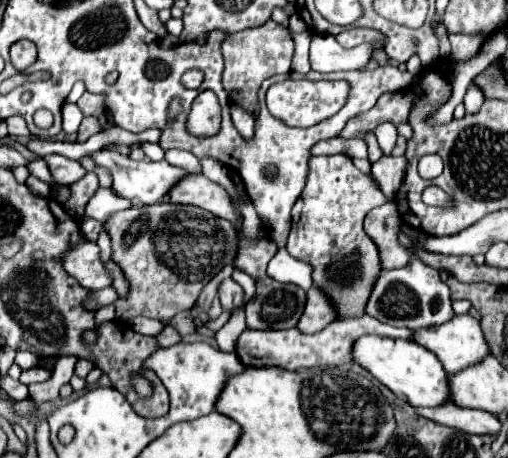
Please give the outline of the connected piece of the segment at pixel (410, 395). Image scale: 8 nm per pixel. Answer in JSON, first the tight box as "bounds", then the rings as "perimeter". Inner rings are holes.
{"bounds":[353,336,451,408],"perimeter":[[[361,336],[359,340],[355,340],[353,346],[353,362],[369,370],[373,378],[377,378],[395,396],[409,402],[413,408],[435,406],[451,400],[447,388],[447,374],[443,372],[443,366],[437,362],[437,356],[433,356],[433,352],[427,352],[423,346],[415,342],[393,340],[383,336]]]}

